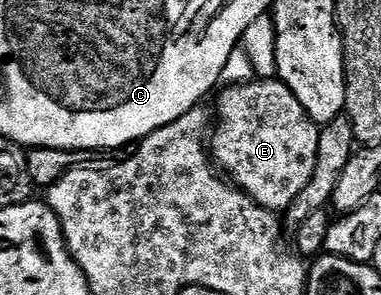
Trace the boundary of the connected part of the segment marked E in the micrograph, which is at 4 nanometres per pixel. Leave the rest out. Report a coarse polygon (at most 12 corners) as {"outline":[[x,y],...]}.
{"outline":[[283,80],[223,87],[208,147],[281,213],[320,128]]}

